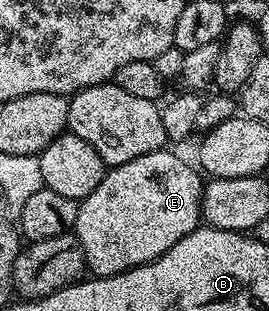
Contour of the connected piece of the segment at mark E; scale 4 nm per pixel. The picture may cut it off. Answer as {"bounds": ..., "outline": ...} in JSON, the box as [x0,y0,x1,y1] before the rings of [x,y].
{"bounds":[72,151,203,276],"outline":[[[166,151],[113,165],[100,186],[80,201],[72,232],[80,242],[87,269],[94,276],[115,276],[152,262],[199,228],[203,177],[193,163]]]}

